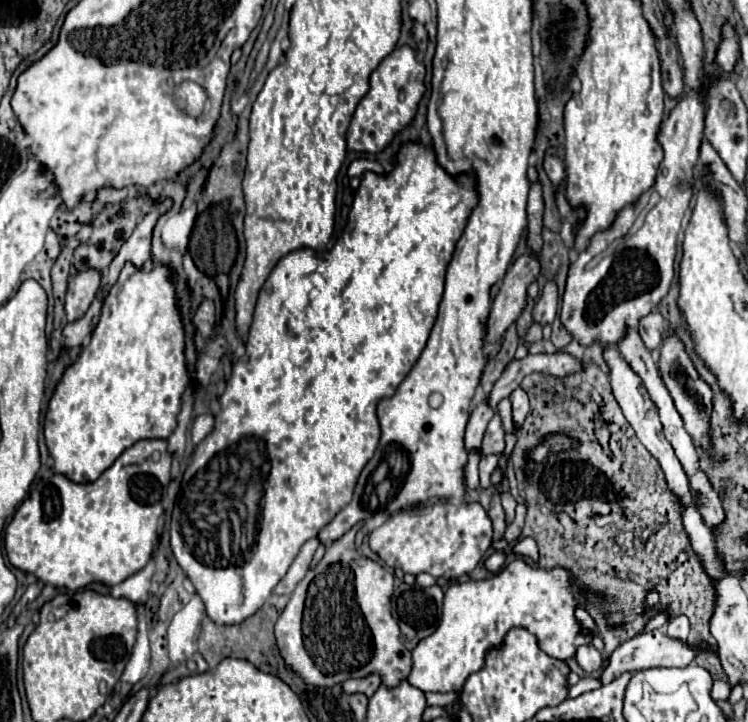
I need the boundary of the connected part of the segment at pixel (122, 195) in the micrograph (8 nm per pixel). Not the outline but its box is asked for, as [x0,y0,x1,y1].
[97,188,127,204]

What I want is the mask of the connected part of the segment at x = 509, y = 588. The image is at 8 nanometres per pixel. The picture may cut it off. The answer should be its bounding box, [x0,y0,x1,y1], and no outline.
[407,560,591,692]

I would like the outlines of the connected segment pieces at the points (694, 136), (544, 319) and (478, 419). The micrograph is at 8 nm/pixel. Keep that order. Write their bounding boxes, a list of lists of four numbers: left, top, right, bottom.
[[559,90,705,346],[533,282,559,326],[465,398,495,450]]

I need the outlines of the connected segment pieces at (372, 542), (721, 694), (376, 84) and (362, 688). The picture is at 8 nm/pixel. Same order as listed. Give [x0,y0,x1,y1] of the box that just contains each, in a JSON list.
[[369,502,491,578],[711,680,731,702],[347,46,425,154],[343,676,381,696]]

